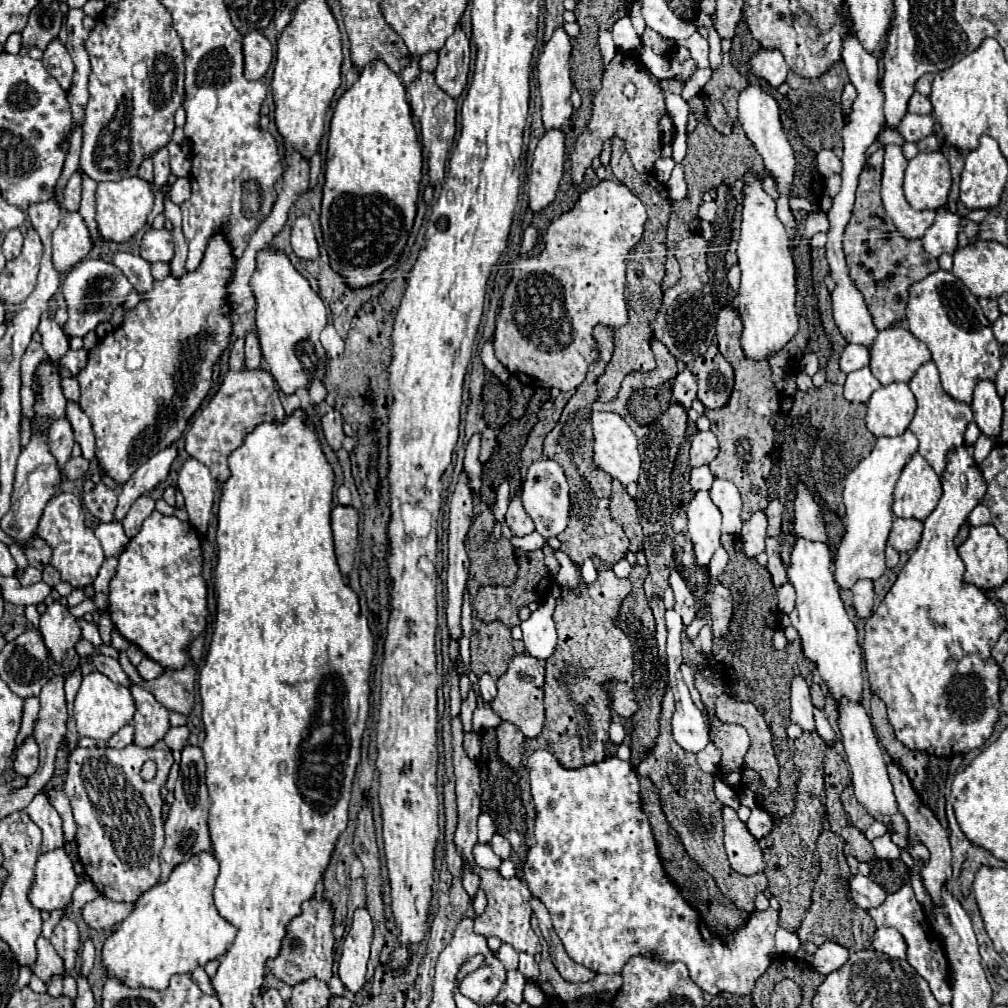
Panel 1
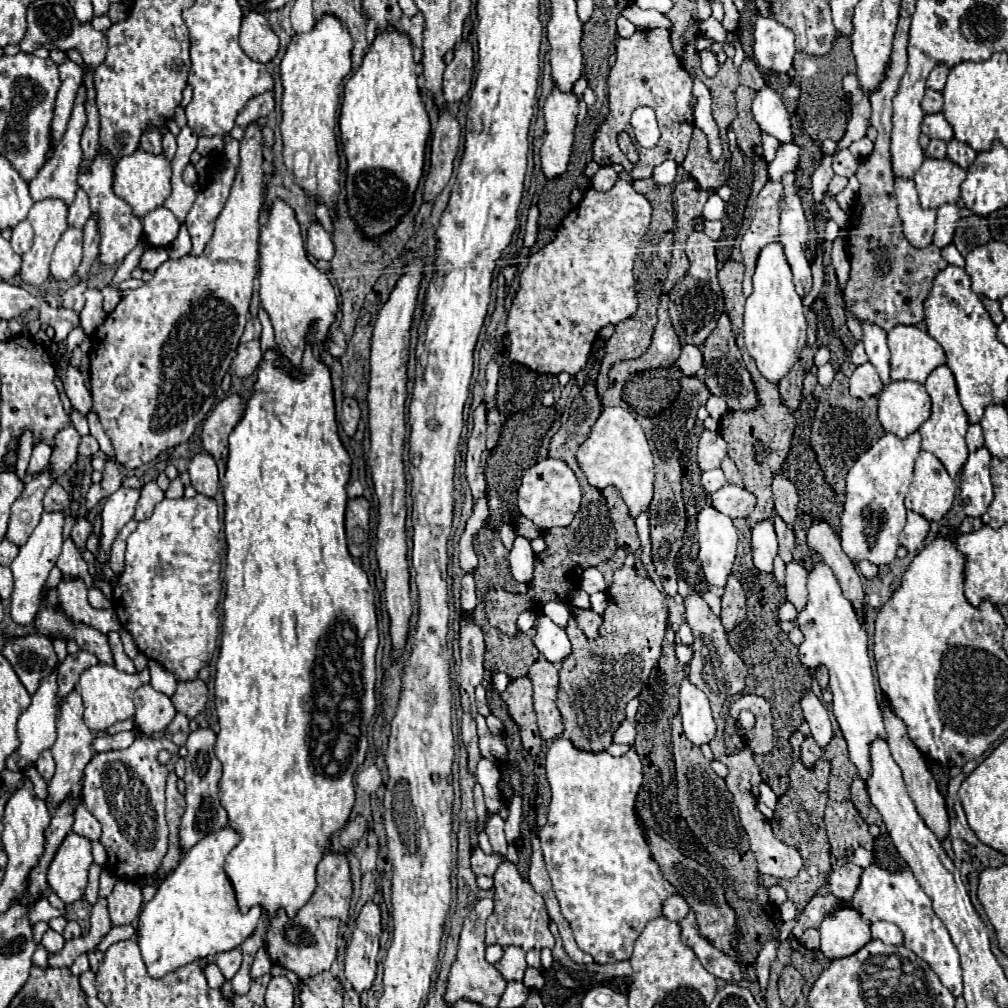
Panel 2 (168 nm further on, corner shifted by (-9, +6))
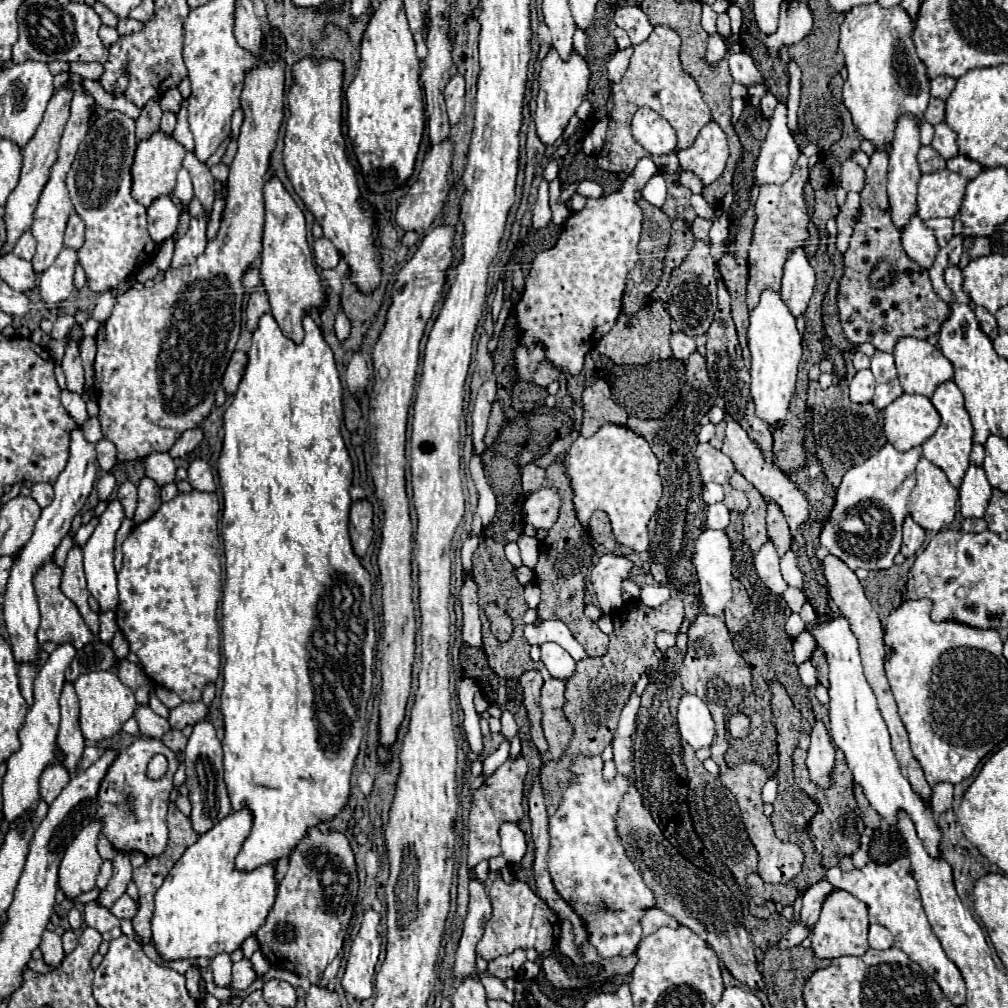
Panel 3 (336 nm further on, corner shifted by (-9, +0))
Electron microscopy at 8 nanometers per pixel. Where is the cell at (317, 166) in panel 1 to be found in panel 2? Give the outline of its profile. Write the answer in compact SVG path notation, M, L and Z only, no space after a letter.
M315 202L315 215L317 221L323 226L323 228L330 234L333 233L333 224L331 220L329 209L324 204L318 204Z

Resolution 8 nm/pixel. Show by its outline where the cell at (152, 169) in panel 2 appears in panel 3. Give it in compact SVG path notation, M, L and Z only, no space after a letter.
M162 132L152 134L144 142L138 142L134 164L132 164L132 198L148 208L156 198L164 194L172 194L176 186L176 174L182 168L184 156L186 150L174 138L166 138Z

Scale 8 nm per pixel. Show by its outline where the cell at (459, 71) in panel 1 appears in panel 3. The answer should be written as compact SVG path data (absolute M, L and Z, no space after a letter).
M456 74L450 78L444 90L444 98L446 98L450 124L456 124L464 112L464 76L462 74Z

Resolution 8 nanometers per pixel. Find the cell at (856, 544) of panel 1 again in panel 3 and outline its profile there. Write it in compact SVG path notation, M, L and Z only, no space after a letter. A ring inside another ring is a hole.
M884 444L874 456L870 456L864 464L854 466L842 478L840 488L836 490L836 504L830 518L824 524L820 534L818 558L822 560L826 554L834 554L844 560L852 570L880 570L890 568L894 564L894 556L900 552L902 544L902 522L908 514L906 504L908 496L916 484L914 468L922 456L922 448L916 446L908 452L896 450L892 444ZM848 516L860 516L868 528L868 538L838 538L838 526Z

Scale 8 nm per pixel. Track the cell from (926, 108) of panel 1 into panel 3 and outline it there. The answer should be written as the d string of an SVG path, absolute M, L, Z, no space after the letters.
M930 98L928 108L926 108L926 112L924 112L924 120L926 120L928 124L932 124L932 126L944 122L944 100L940 100L940 98Z

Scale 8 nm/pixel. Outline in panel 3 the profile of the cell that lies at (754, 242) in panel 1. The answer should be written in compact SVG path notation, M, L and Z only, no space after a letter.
M766 288L760 296L758 306L750 312L748 348L752 354L750 388L756 412L770 424L770 428L776 428L786 418L786 410L794 392L796 372L802 358L802 334L796 328L796 318L792 316L790 308L774 288Z

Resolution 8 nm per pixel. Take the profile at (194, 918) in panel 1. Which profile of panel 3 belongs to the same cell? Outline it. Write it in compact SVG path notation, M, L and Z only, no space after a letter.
M248 810L232 812L224 822L218 822L212 830L202 834L196 844L192 844L184 856L174 864L174 868L164 878L164 884L156 892L156 908L152 916L152 942L164 960L184 960L184 958L214 958L222 952L232 954L242 946L248 936L254 936L258 928L266 922L268 910L276 898L276 870L272 866L262 866L254 872L238 872L234 868L234 858L240 852L244 840L248 838L252 818Z

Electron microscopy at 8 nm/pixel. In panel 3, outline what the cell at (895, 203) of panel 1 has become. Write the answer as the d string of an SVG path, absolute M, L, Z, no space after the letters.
M918 214L910 216L910 222L904 226L902 230L902 246L906 250L906 254L924 268L930 268L936 252L940 250L936 244L936 236L934 230L930 230L924 220Z

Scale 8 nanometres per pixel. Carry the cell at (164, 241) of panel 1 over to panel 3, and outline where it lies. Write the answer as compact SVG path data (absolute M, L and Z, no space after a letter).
M160 196L148 208L148 234L156 244L168 240L178 228L180 212L170 200L170 196Z

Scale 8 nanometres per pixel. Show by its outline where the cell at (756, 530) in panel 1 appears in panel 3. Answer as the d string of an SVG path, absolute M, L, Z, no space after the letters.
M770 540L756 552L754 566L756 566L756 572L758 572L760 580L774 594L782 594L786 590L786 582L782 580L780 566L778 566L778 554L776 554L776 548L774 548L774 544Z

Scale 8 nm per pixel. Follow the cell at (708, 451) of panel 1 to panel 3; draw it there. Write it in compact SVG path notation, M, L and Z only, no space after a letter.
M698 444L696 460L698 460L698 470L700 470L700 476L704 482L726 484L730 474L734 472L732 460L726 454L722 454L720 450L712 448L710 444Z

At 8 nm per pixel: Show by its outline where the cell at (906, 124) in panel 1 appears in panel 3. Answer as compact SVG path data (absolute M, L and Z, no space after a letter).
M944 122L934 126L934 140L932 140L932 148L938 150L942 154L942 158L952 158L958 154L958 146L956 146L956 132L952 128L948 128Z

